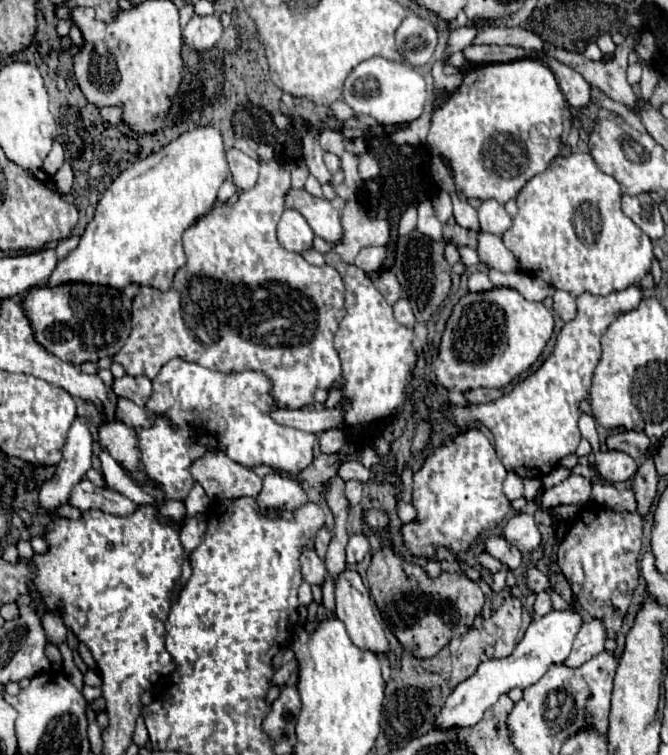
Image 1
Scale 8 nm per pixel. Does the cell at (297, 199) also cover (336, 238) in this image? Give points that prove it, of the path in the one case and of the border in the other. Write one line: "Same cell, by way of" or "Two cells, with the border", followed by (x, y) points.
Same cell, by way of (320, 217)

